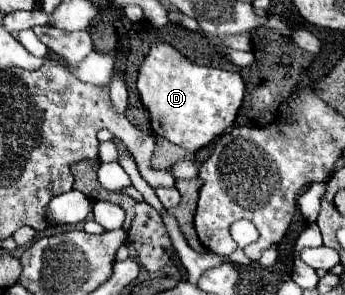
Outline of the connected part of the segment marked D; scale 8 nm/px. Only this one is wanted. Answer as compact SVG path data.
M159 43L149 49L139 67L137 91L151 115L153 133L195 155L233 125L245 95L245 83L233 71L191 63L173 45Z

